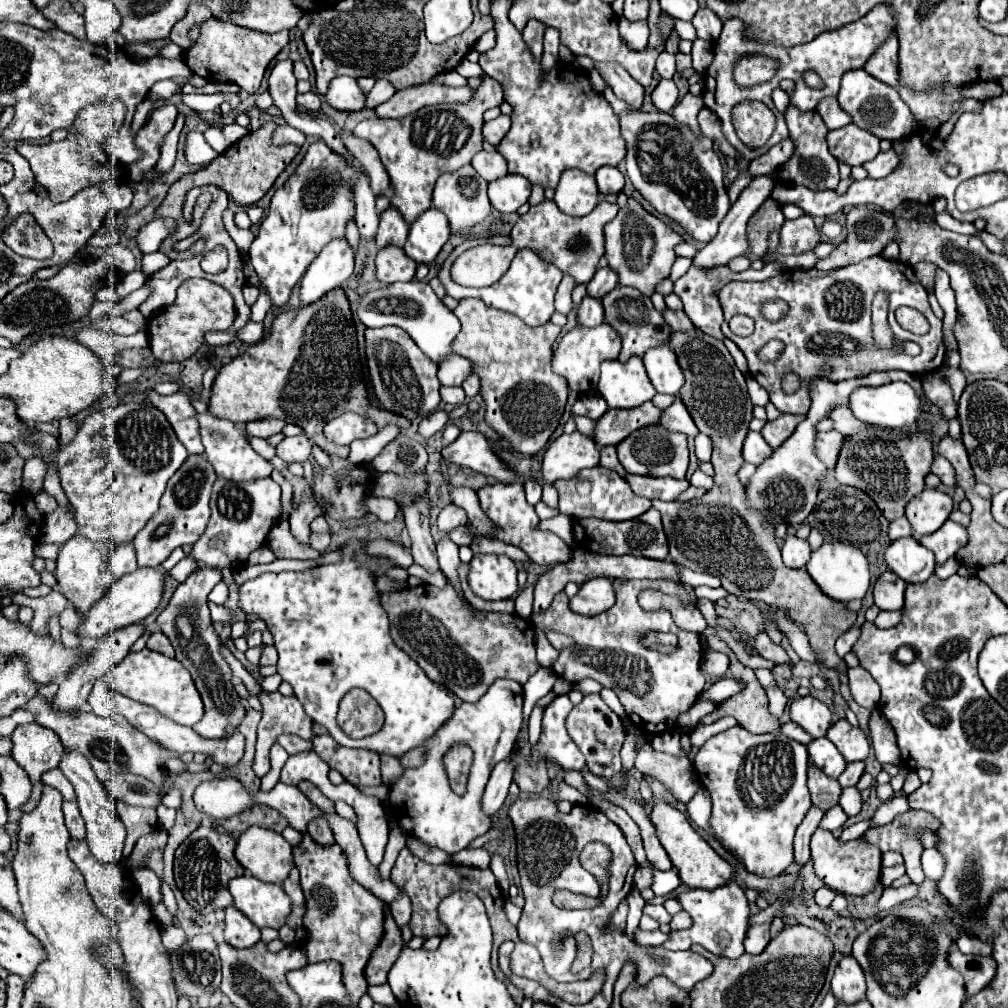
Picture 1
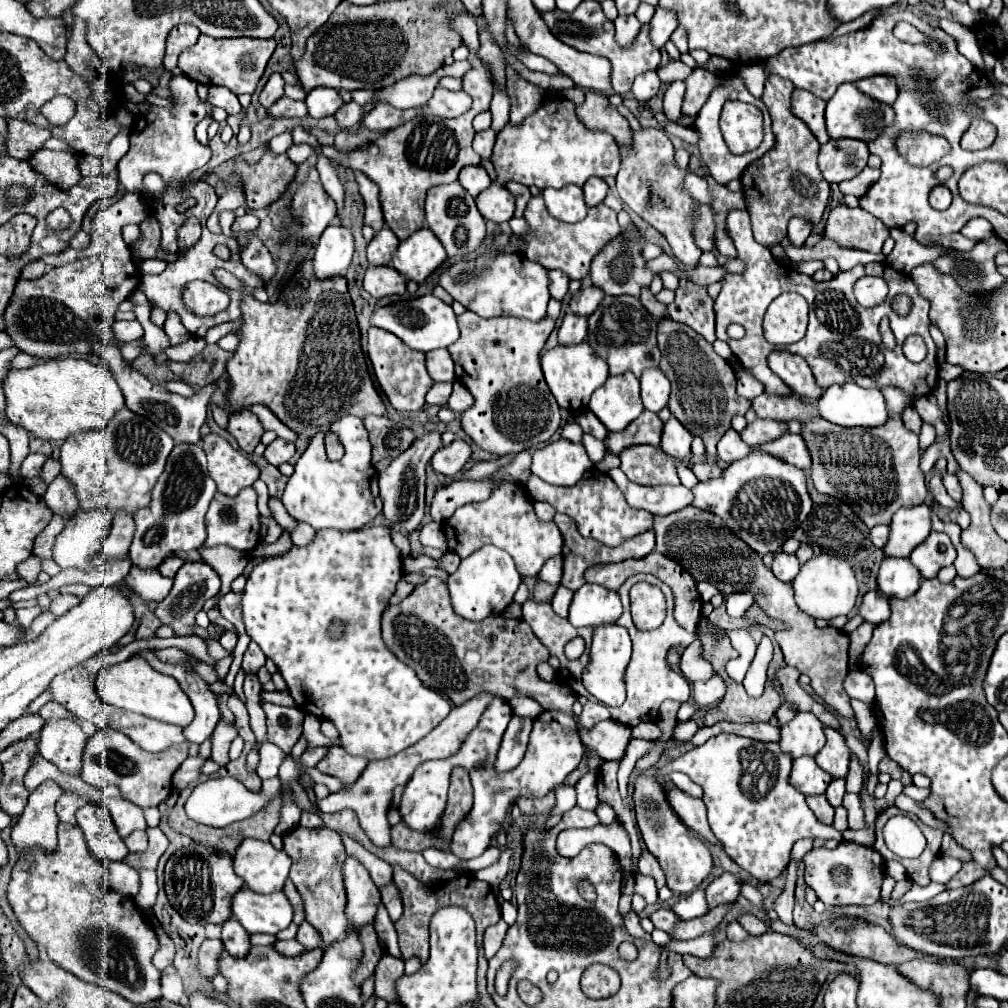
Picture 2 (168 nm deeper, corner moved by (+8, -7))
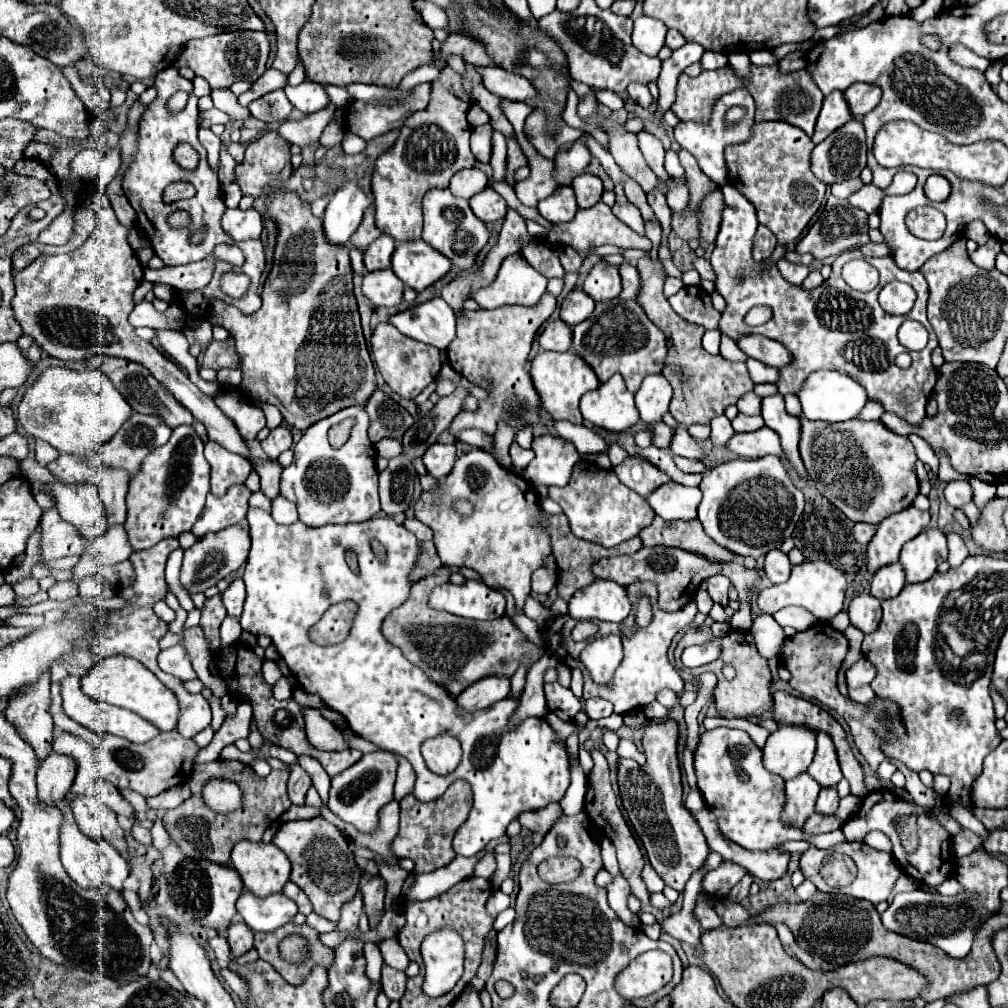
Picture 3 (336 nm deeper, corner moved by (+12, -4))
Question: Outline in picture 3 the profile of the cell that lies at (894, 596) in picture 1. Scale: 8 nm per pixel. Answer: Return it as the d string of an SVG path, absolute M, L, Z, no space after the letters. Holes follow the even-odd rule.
M858 594L850 602L848 614L850 614L850 622L856 628L860 628L864 634L870 634L876 630L876 626L880 624L880 618L882 618L880 600L874 598L872 594Z

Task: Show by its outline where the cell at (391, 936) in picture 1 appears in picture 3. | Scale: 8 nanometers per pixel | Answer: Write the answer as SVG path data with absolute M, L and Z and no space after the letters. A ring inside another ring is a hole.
M384 964L382 966L382 992L390 1000L400 1000L404 996L404 990L406 990L406 974Z

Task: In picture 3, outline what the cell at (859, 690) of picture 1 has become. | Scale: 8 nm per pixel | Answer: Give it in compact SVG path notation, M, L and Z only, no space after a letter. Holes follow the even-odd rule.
M860 658L848 672L846 672L846 682L848 682L848 688L862 688L862 686L868 686L876 676L876 668L866 660L866 658Z

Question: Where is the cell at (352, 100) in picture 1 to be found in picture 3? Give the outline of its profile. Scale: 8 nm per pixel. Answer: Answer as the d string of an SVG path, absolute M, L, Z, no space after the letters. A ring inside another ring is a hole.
M304 80L300 86L286 86L284 92L286 92L288 100L292 102L292 106L304 114L318 112L330 104L330 98L328 98L324 86L310 82L310 80Z

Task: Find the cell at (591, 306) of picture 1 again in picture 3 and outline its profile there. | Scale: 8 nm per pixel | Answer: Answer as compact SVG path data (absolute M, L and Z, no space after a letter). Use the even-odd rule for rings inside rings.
M554 320L540 334L538 342L540 342L542 350L566 352L566 350L572 348L572 328L566 322L562 322L562 320Z

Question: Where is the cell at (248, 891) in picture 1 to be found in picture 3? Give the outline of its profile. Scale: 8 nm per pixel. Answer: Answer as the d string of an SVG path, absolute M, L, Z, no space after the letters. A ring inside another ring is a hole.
M244 890L236 902L236 908L242 920L254 932L272 932L288 924L298 912L298 906L282 892L270 894L266 898L256 898L252 892Z

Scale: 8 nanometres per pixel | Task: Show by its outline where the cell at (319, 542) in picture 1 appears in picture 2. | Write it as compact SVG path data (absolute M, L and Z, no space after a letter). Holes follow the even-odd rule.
M298 521L296 529L294 529L294 531L290 531L290 539L292 539L296 545L308 545L308 543L312 541L314 533L316 533L316 531L314 531L308 523Z

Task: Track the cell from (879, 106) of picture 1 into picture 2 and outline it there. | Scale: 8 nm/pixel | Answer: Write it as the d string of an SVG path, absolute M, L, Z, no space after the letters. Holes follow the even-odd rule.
M854 83L840 85L834 97L826 105L826 131L830 139L852 137L852 139L862 139L862 141L872 141L892 121L894 121L894 109L890 105L870 99L868 95L862 95Z

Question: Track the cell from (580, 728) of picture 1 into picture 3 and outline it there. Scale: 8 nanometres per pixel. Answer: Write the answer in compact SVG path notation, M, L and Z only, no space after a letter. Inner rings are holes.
M590 698L584 702L584 712L588 716L600 716L600 714L612 714L612 704L604 698Z

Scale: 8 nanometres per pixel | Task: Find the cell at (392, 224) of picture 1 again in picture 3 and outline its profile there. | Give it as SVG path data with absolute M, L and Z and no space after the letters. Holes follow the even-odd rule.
M382 234L378 240L374 240L366 252L364 252L364 264L366 264L366 270L372 272L372 270L382 270L382 268L390 268L390 258L392 258L392 252L396 248L396 242L392 236L388 234Z

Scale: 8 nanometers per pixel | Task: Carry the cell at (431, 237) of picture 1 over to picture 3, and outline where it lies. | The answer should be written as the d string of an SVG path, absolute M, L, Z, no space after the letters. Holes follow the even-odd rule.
M424 240L400 242L392 254L392 272L416 292L440 280L450 266L450 260Z

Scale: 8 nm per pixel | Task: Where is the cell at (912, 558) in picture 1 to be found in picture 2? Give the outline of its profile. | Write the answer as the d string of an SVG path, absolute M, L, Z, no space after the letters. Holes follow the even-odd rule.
M884 557L878 573L878 589L886 597L906 599L920 587L920 571L906 557Z

